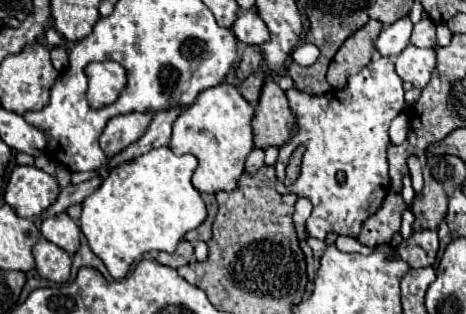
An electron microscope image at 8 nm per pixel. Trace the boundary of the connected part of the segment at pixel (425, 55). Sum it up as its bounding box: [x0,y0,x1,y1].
[396,46,436,107]

